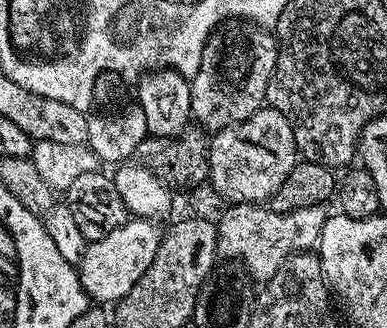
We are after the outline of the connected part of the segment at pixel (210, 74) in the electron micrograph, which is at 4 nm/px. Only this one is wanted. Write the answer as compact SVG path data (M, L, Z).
M227 20L217 26L206 42L200 68L189 79L193 121L203 131L217 132L263 109L277 55L278 40L269 29L245 20Z

